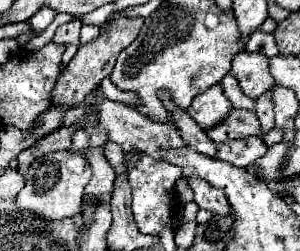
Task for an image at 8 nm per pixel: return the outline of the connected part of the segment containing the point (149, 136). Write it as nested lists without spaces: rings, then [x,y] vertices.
[[[100,95],[98,103],[96,103],[96,109],[100,113],[100,125],[108,127],[108,131],[110,131],[110,141],[118,143],[126,153],[136,149],[136,151],[142,151],[142,153],[148,153],[148,155],[160,159],[160,149],[182,149],[184,147],[184,141],[180,139],[178,131],[172,125],[154,123],[154,121],[146,119],[144,115],[140,115],[132,107],[108,101],[106,97]]]

